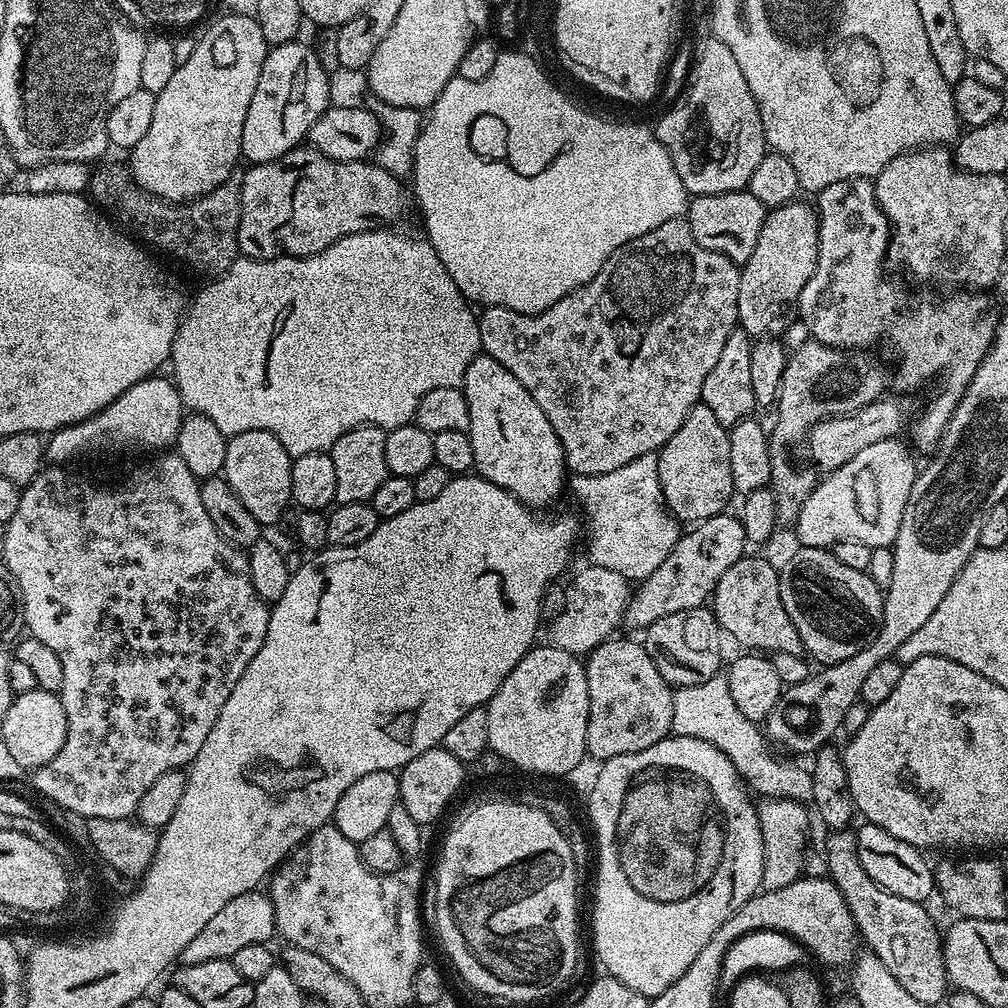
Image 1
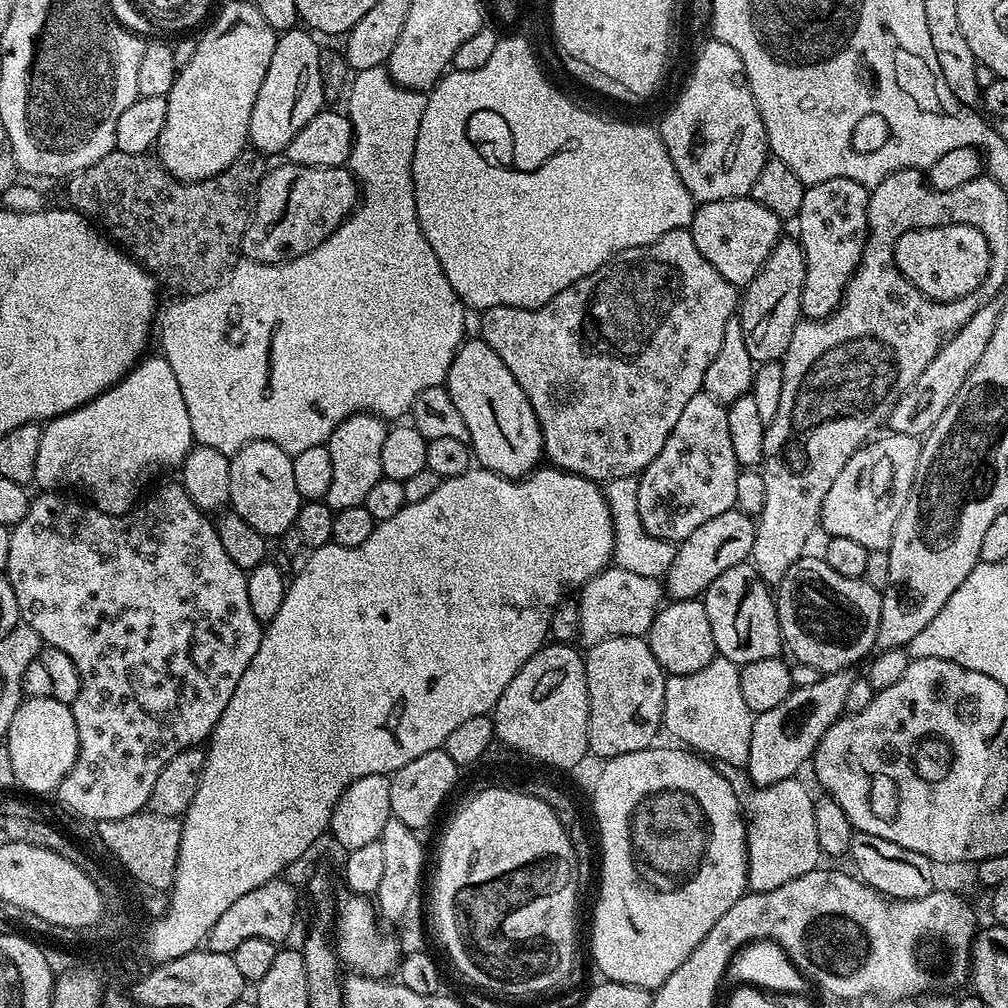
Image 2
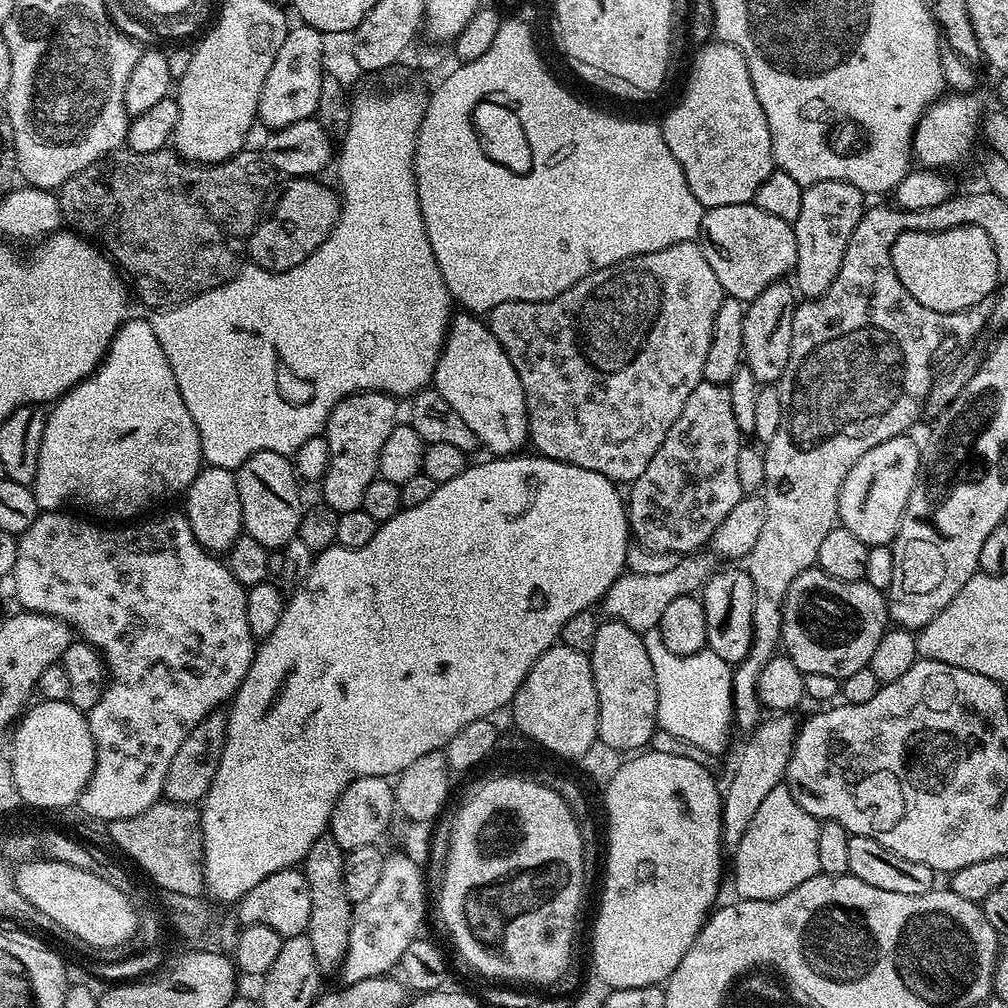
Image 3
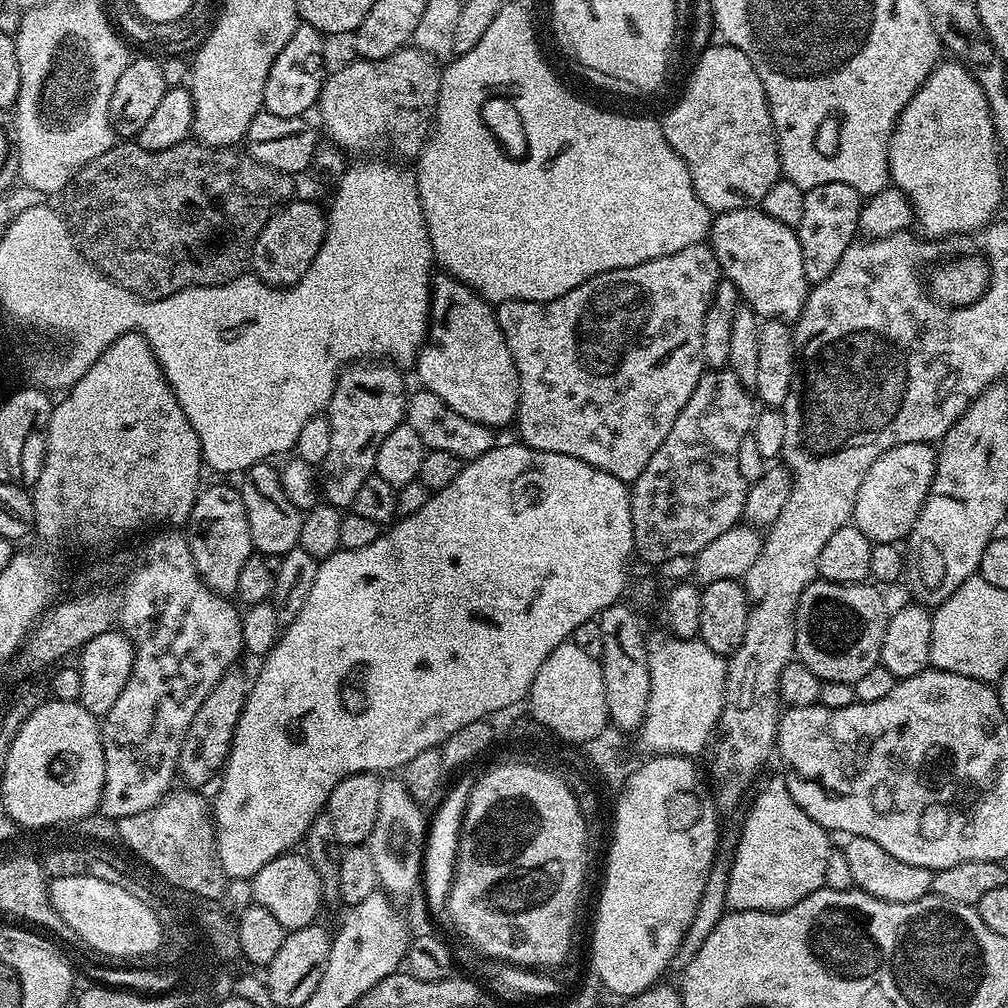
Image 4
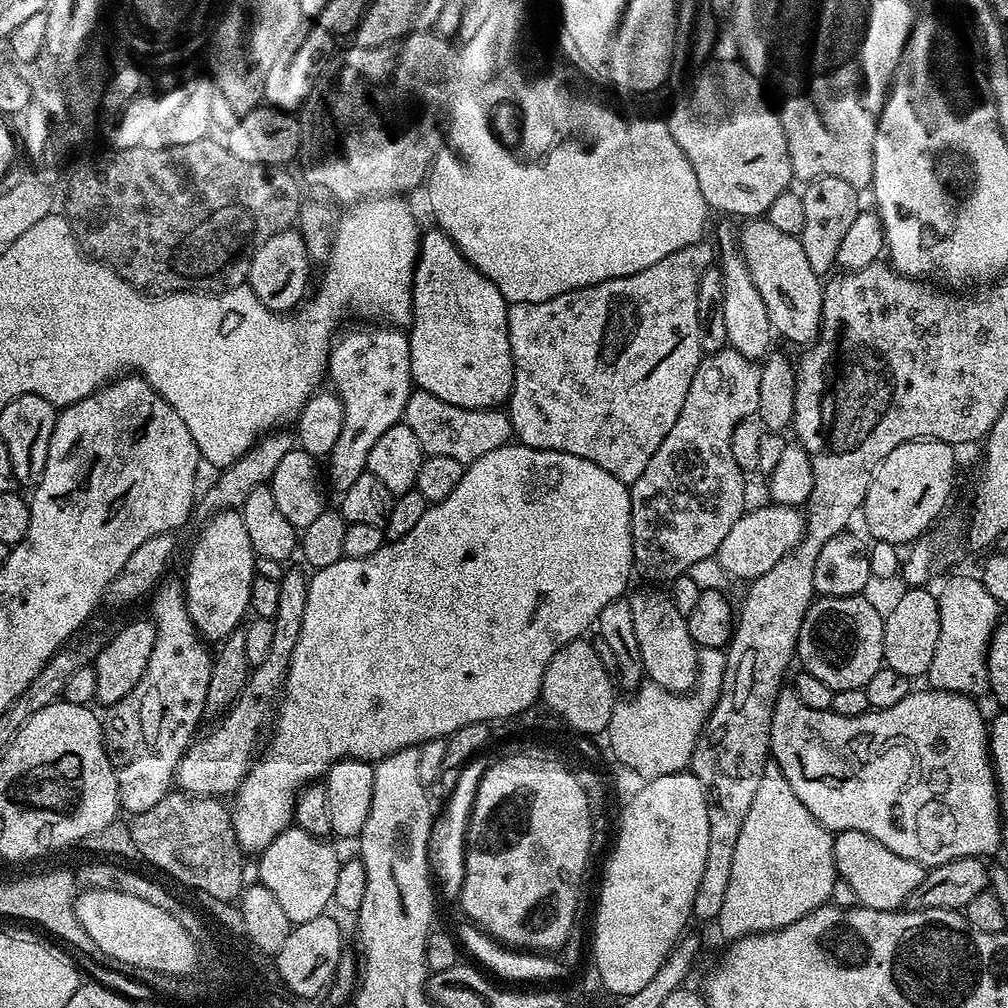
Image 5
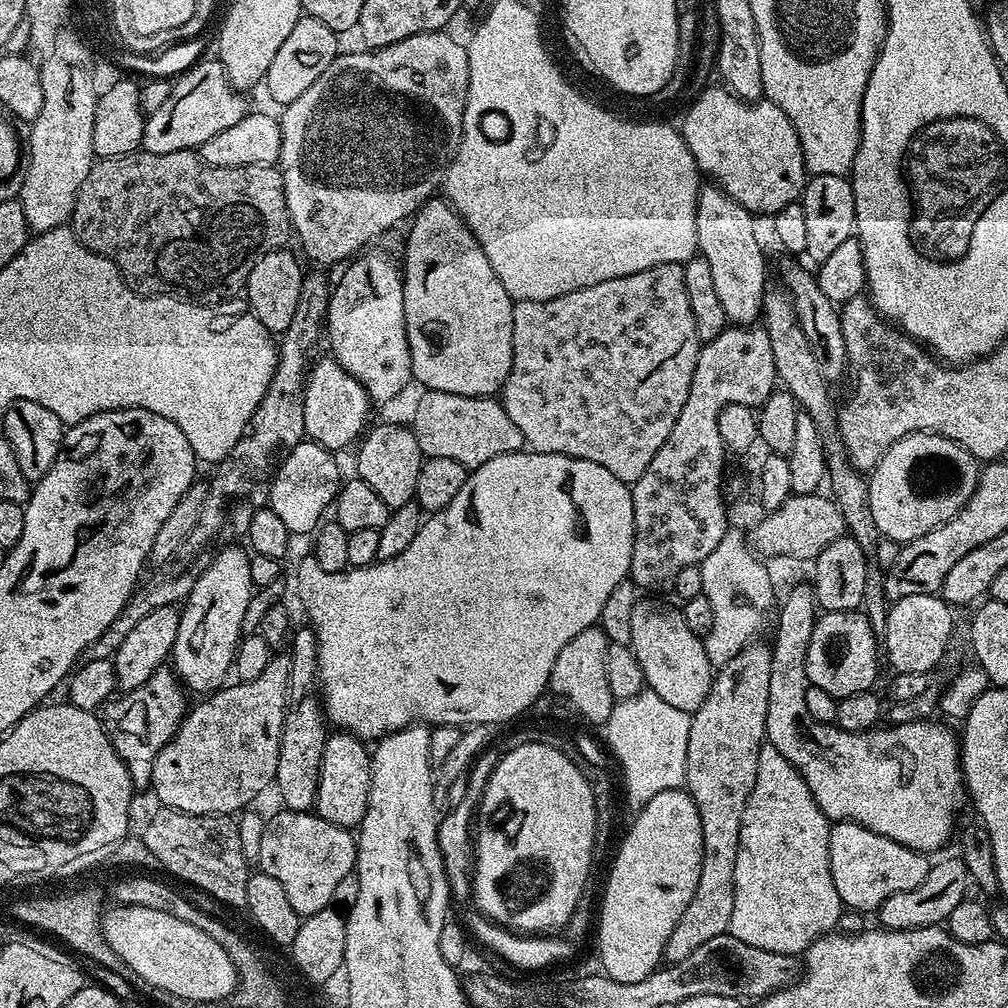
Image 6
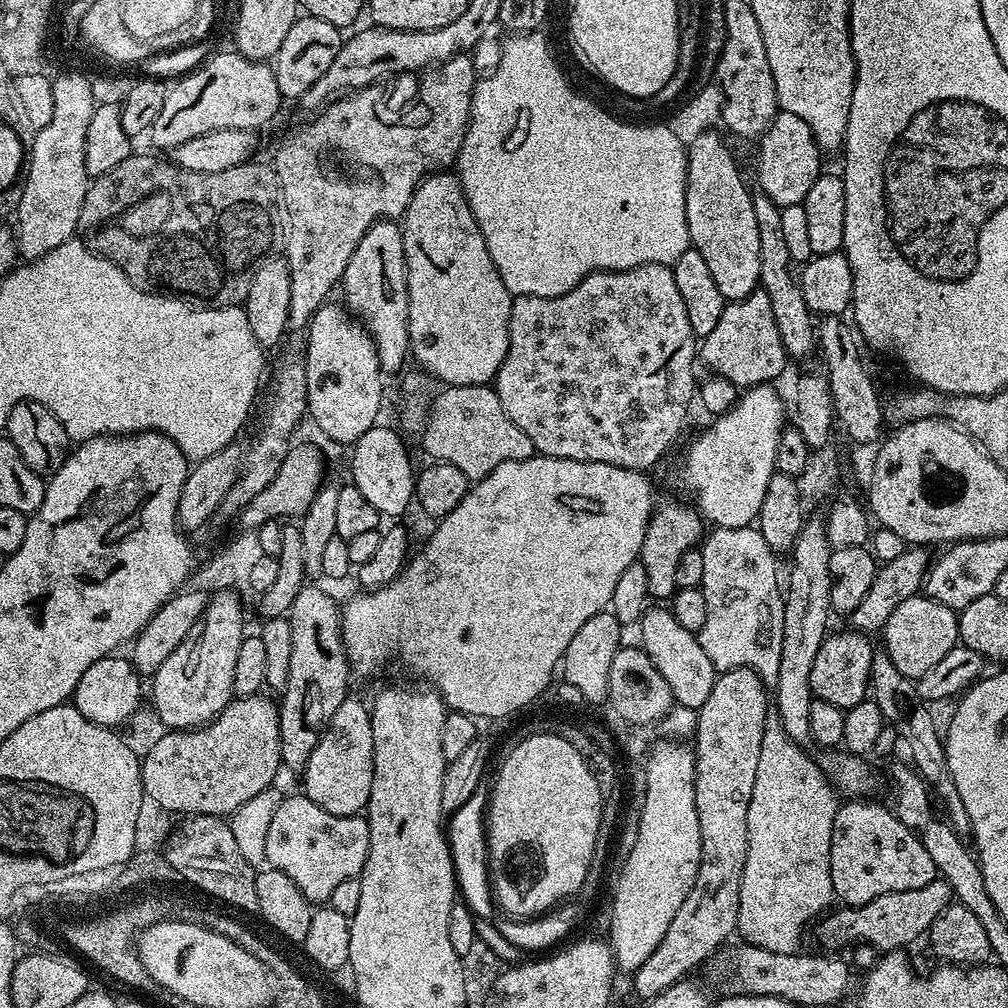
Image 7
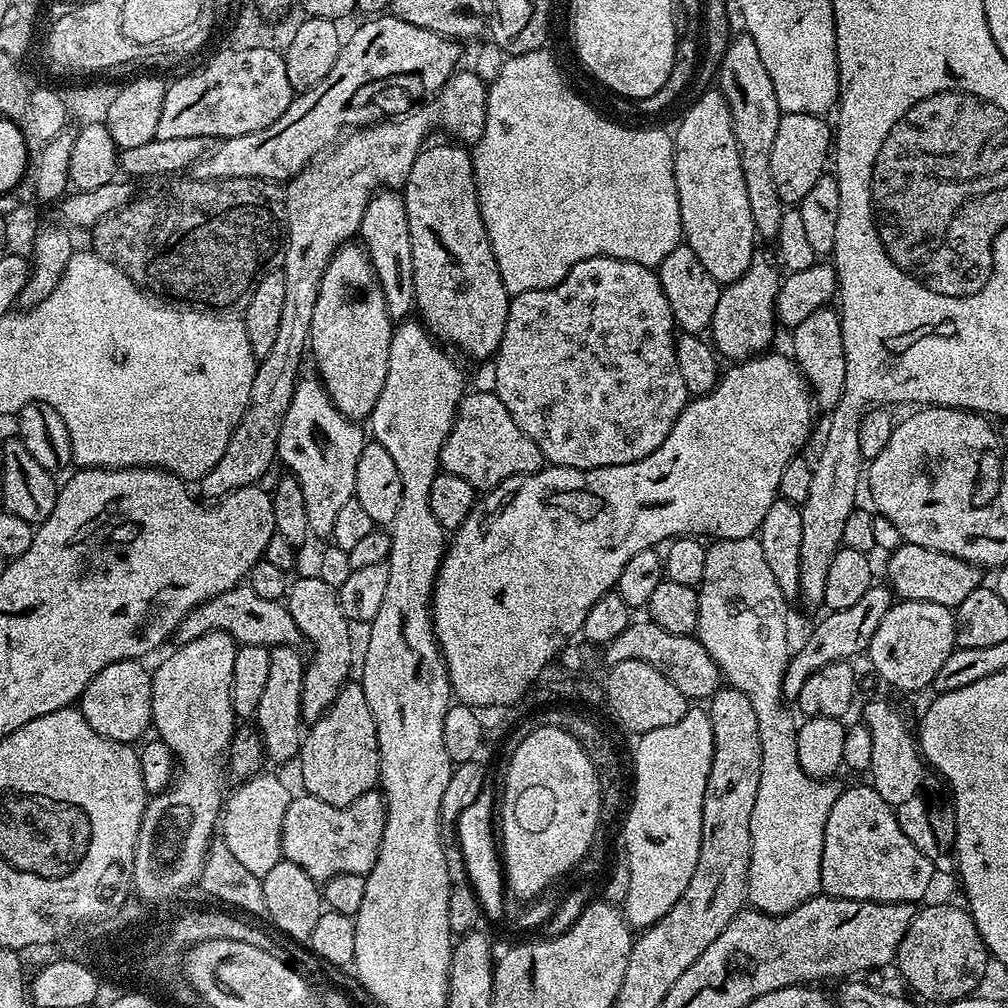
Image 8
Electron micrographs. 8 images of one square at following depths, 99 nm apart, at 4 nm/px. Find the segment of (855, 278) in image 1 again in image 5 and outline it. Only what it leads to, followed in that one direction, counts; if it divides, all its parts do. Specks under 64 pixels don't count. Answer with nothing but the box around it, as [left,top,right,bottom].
[798,178,862,278]

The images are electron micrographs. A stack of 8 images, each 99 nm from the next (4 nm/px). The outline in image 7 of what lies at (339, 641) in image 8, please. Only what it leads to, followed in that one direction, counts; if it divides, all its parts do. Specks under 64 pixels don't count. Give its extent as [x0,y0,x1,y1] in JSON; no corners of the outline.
[278,586,349,773]

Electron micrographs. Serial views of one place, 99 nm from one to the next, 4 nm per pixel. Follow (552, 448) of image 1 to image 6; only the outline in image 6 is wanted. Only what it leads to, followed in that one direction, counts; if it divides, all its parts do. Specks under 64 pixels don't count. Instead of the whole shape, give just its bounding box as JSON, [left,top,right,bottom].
[404,202,514,397]

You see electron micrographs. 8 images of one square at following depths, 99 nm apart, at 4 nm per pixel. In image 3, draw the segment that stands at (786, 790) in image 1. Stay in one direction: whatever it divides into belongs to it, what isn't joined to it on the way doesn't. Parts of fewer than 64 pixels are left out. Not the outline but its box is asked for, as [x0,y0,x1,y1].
[643,628,734,752]

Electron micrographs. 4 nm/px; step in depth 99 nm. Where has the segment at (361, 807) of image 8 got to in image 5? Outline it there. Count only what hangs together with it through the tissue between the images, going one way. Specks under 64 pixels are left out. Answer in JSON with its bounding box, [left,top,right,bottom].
[256,826,342,926]

